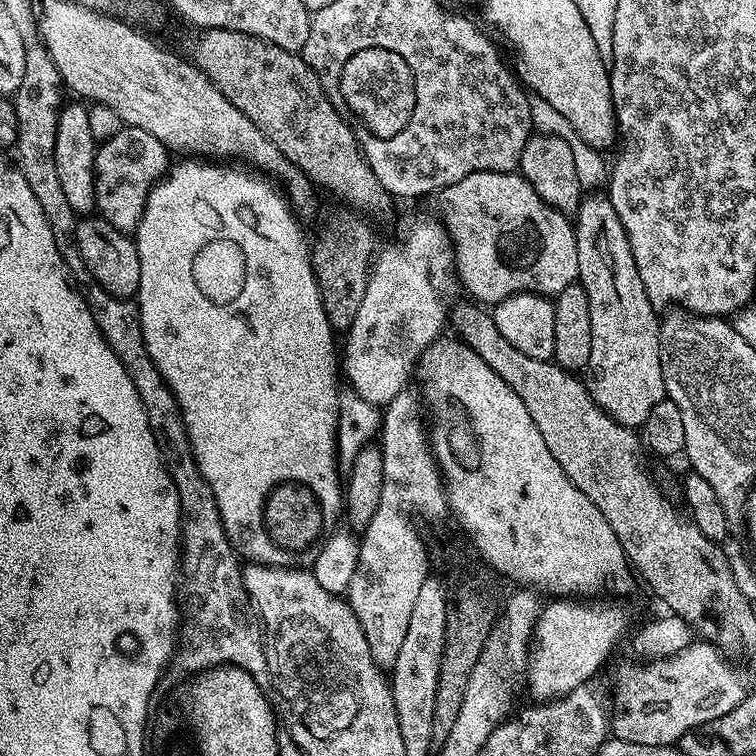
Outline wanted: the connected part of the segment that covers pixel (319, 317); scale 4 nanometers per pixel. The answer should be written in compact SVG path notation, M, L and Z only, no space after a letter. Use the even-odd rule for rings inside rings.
M200 158L181 160L184 160L181 164L173 163L163 179L149 192L140 224L134 233L140 259L138 307L142 338L154 366L170 386L180 413L184 415L184 429L192 453L198 462L198 470L202 470L202 478L206 478L210 490L214 490L228 540L245 561L284 566L291 561L288 559L292 552L304 552L312 543L315 545L323 541L326 536L324 524L332 524L342 516L342 472L339 472L341 469L338 467L336 451L338 344L332 341L334 330L322 306L318 282L312 269L309 241L304 241L304 232L296 221L297 213L281 193L280 196L276 193L277 185L244 166L227 168L224 165L227 163L205 162Z

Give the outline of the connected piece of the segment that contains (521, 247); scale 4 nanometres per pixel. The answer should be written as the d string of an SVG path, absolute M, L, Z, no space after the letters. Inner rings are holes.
M475 172L459 180L457 184L443 189L442 196L444 196L442 223L452 240L454 272L457 277L460 275L460 280L464 283L465 290L473 296L473 298L471 297L473 301L481 300L482 303L488 304L487 306L495 306L501 304L506 298L518 295L519 292L535 292L537 296L555 298L562 290L566 290L566 286L577 283L578 246L576 245L576 229L573 223L565 213L554 210L549 204L544 204L542 198L538 198L534 186L530 186L530 182L526 182L523 176L516 172Z

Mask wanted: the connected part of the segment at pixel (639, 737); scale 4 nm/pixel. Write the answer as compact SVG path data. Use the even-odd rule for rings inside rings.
M696 640L672 656L622 671L618 698L624 712L611 721L611 735L634 745L669 747L684 734L717 722L750 691L743 674L731 664L715 645Z

